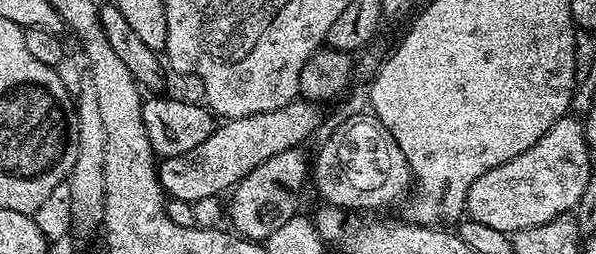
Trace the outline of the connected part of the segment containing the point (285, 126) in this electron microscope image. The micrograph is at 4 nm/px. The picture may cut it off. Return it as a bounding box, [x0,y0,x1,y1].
[159,98,320,202]

